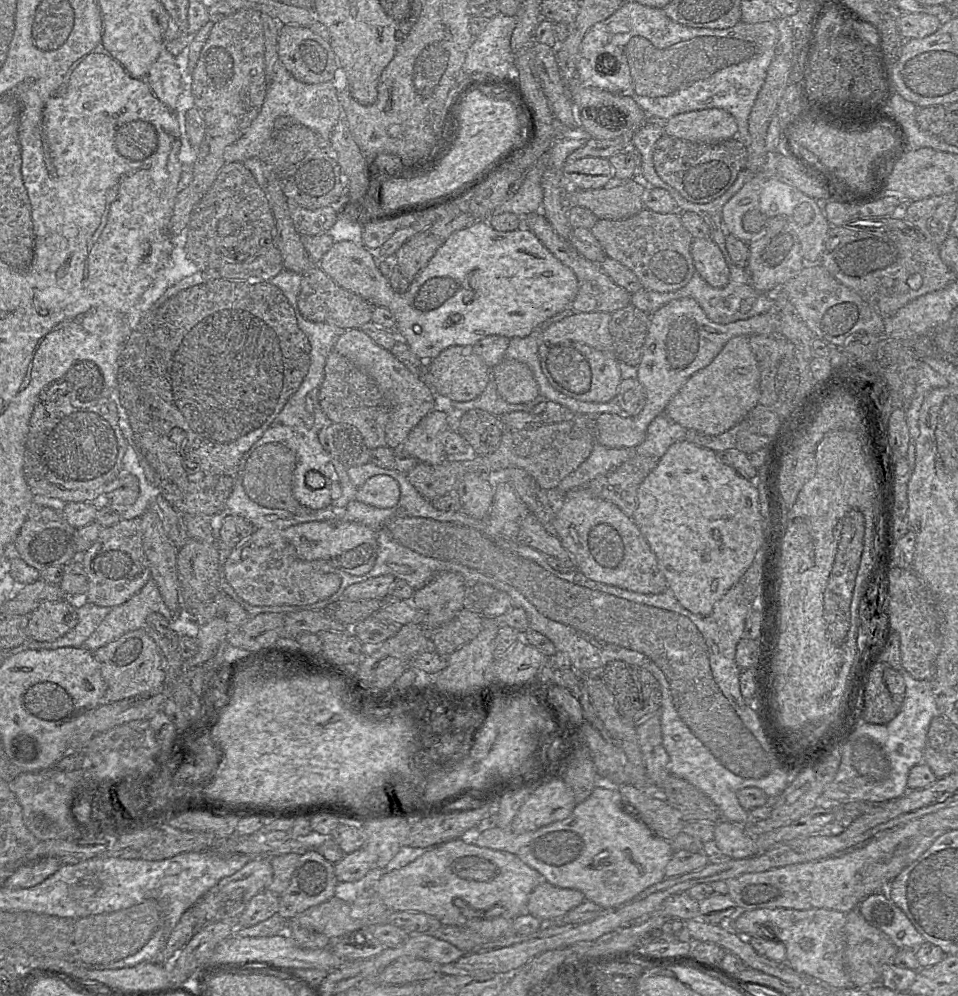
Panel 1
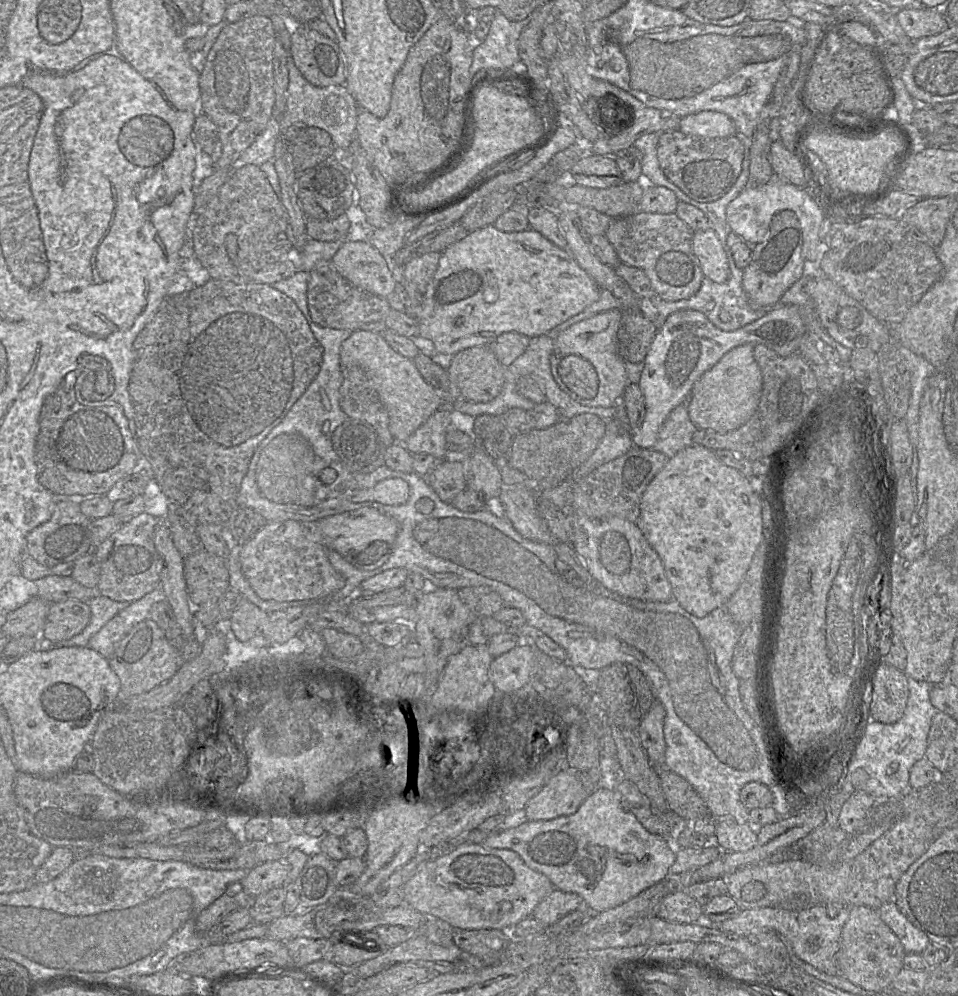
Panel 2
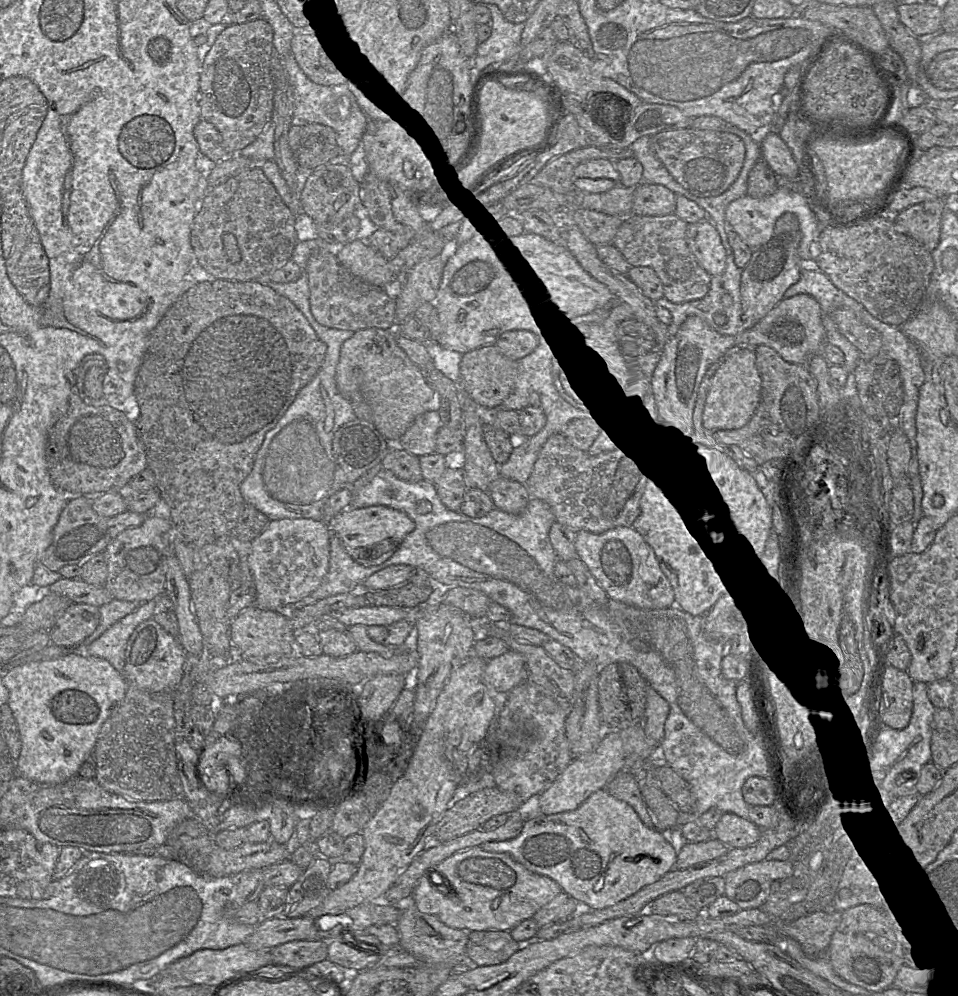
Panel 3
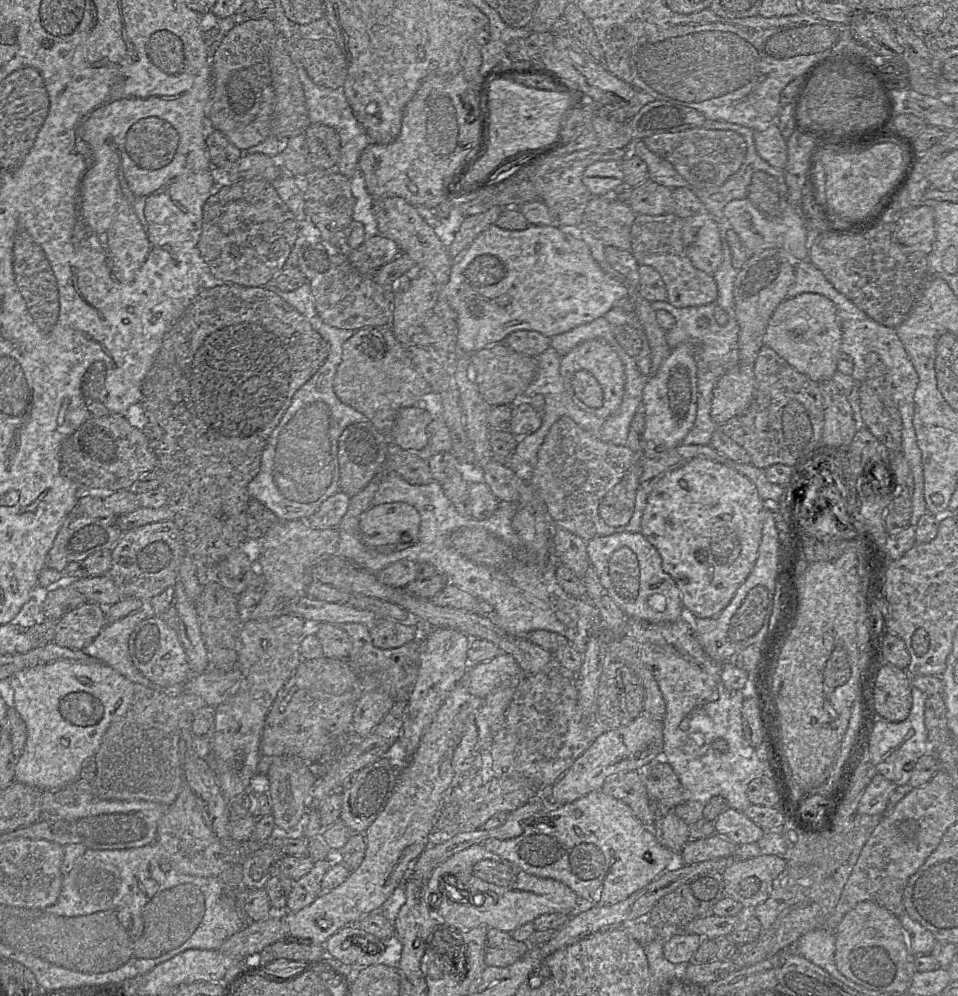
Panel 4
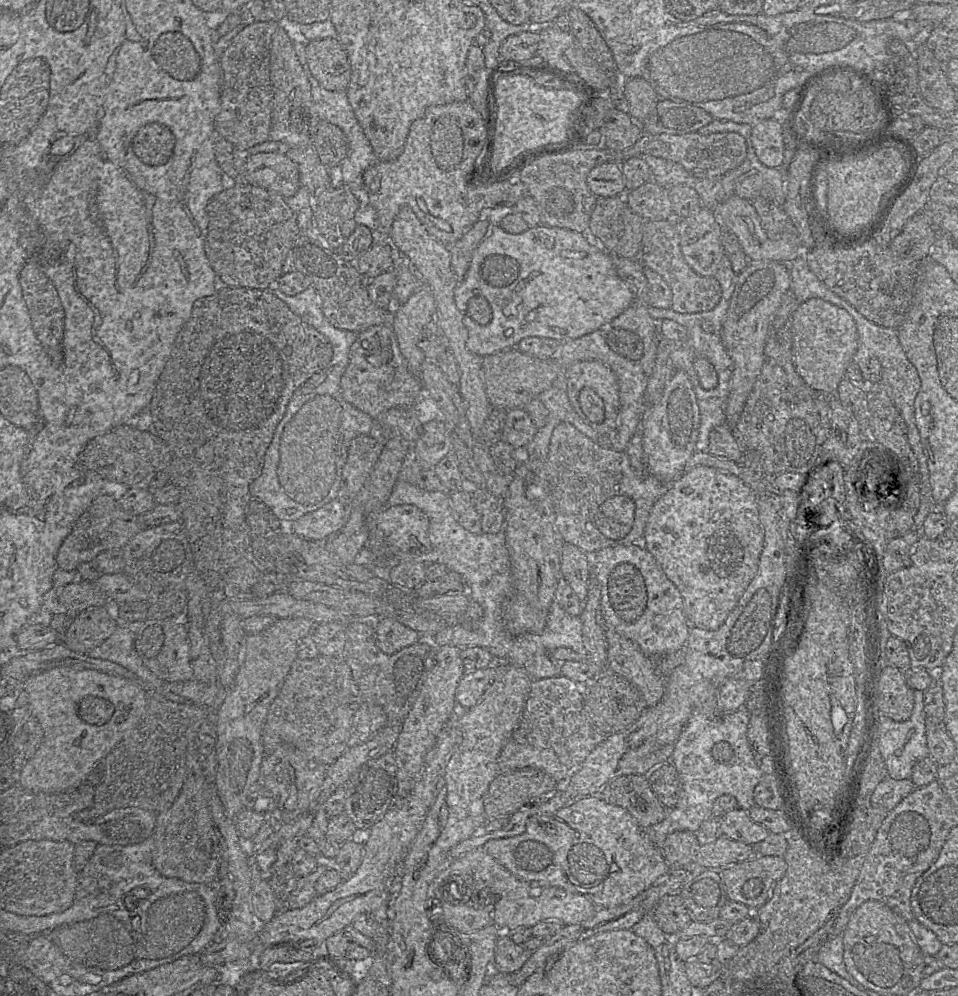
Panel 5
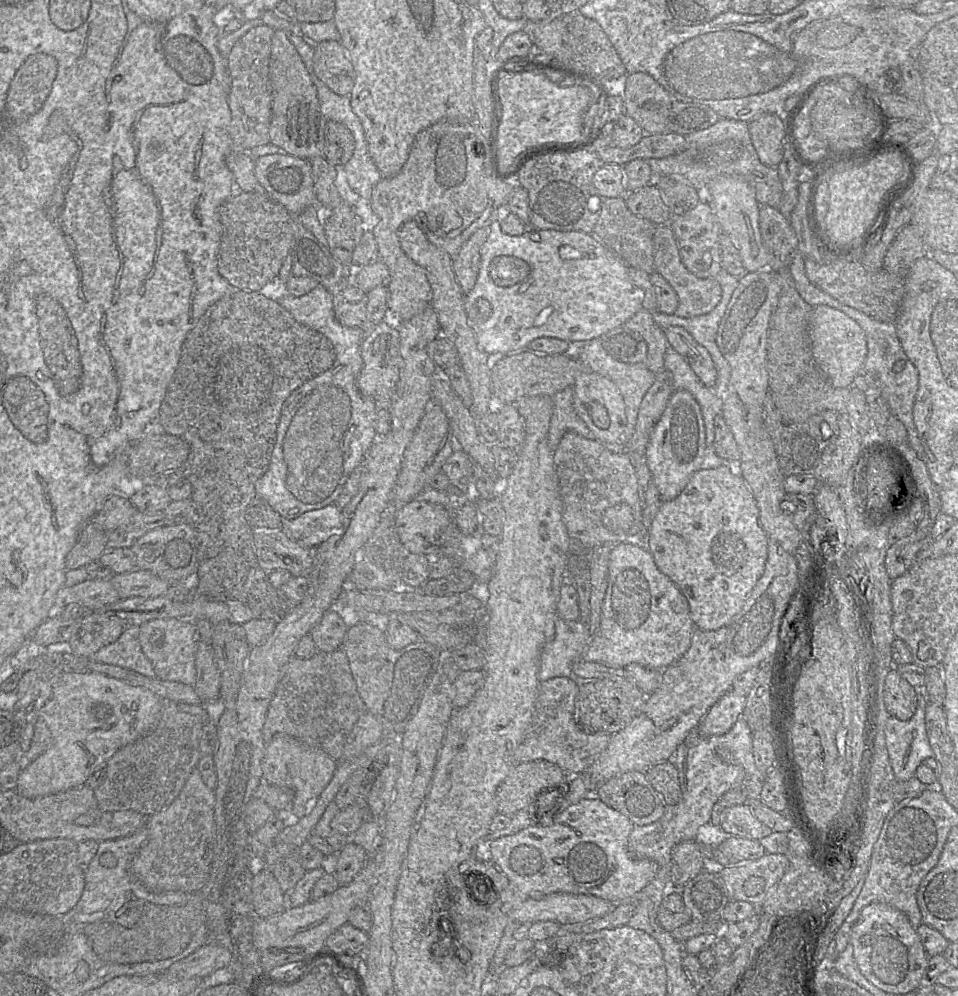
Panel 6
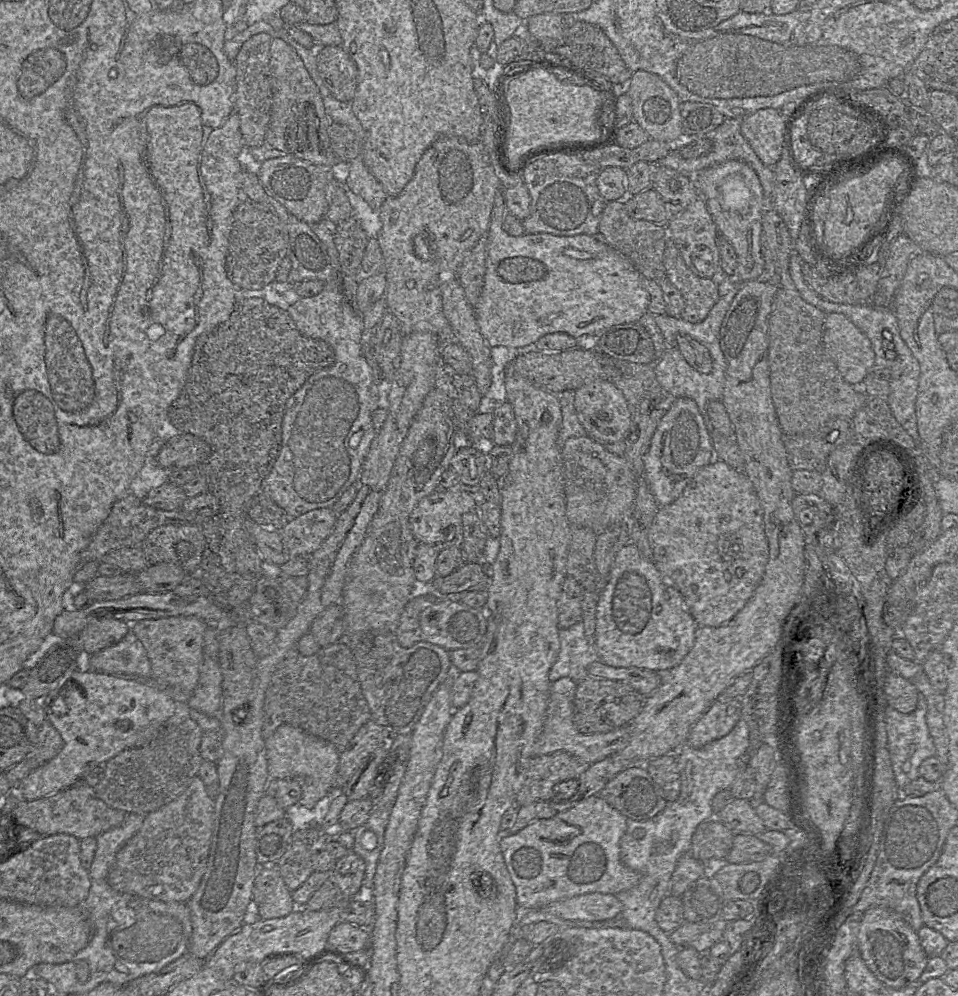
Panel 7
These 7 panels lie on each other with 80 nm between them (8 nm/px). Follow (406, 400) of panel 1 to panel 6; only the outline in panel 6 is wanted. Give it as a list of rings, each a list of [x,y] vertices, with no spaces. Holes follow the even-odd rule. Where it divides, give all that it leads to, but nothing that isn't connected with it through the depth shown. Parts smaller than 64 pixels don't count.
[[[382,320],[361,342],[363,367],[356,378],[360,392],[372,398],[378,406],[389,406],[401,376],[401,353],[398,328]]]

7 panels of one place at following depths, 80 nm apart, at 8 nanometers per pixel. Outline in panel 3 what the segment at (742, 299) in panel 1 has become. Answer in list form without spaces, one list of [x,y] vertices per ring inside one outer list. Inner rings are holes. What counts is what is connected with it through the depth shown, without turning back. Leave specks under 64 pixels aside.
[[[724,247],[724,249],[726,252],[725,270],[720,275],[711,276],[709,290],[703,298],[680,304],[671,303],[665,298],[652,300],[655,306],[663,307],[671,314],[671,322],[667,325],[668,338],[675,335],[682,323],[690,316],[700,317],[709,327],[722,335],[734,336],[745,331],[745,322],[742,319],[743,309],[740,294],[742,270],[735,265],[732,248]],[[716,313],[723,313],[726,316],[725,324],[718,325],[714,322],[714,316]]]

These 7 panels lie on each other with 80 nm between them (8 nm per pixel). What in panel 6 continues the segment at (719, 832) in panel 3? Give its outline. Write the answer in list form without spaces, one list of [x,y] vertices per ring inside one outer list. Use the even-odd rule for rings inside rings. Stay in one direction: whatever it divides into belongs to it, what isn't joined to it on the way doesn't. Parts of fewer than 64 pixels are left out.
[[[749,804],[726,808],[721,816],[720,827],[732,836],[753,840],[761,840],[773,832],[754,816]]]

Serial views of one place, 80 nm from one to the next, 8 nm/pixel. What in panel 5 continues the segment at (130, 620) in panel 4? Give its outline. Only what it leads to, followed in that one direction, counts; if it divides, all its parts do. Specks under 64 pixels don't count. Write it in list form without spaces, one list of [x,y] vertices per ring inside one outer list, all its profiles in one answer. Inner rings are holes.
[[[143,621],[119,623],[115,632],[102,644],[88,652],[88,656],[109,660],[133,672],[147,687],[151,687],[168,700],[190,703],[168,690],[168,682],[159,679],[142,662],[135,649],[135,638]]]

